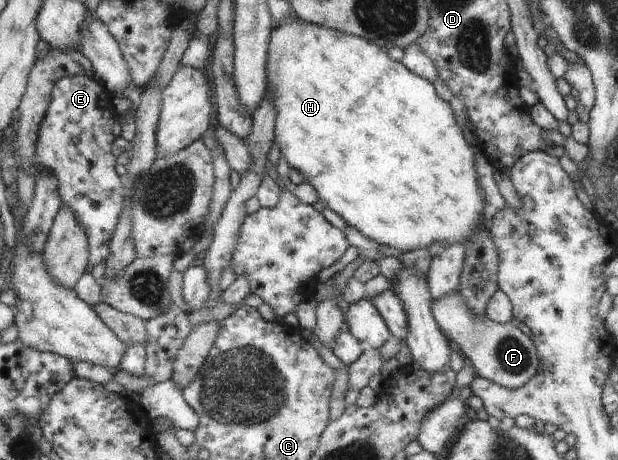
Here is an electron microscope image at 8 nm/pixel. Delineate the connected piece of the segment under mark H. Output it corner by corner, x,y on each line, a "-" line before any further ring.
299,16
292,21
284,21
274,26
267,70
268,87
271,88
272,95
274,95
274,107
277,111
275,143
281,152
281,157
285,159
290,168
299,169
302,175
306,176
307,183
313,186
318,198
325,203
326,207
341,216
348,226
354,227
379,244
395,247
400,251
412,252
422,249
422,247
430,247
434,243
464,244
464,241
472,239
472,235
476,234
476,229
487,225
487,212
491,208
478,183
478,169
476,169
476,161
474,161
476,155
474,155
473,145
466,141
450,103
444,101
436,93
431,81
416,75
401,61
394,61
387,51
376,45
374,41
310,23

